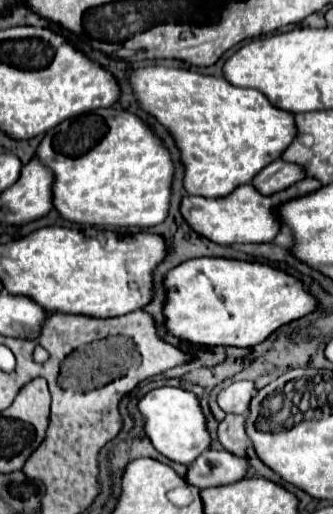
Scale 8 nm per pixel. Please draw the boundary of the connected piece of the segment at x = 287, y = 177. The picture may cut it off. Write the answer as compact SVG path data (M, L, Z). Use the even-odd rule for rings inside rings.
M276 160L268 168L264 168L264 172L260 172L260 176L256 176L256 180L252 184L256 188L260 188L260 192L264 192L264 194L274 194L274 192L282 192L282 190L298 184L304 178L308 178L308 174L304 172L304 168L300 164Z

